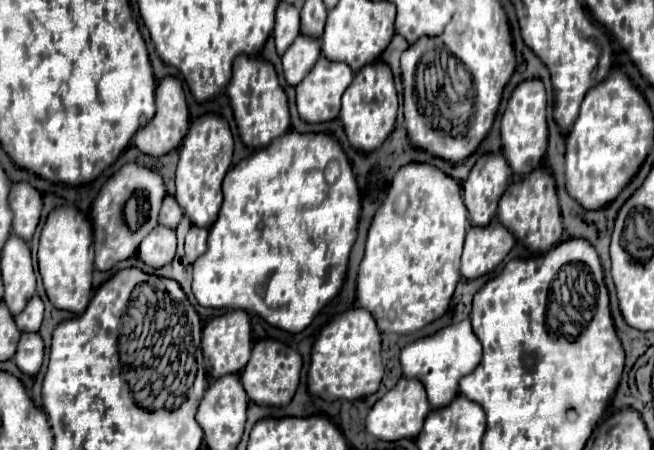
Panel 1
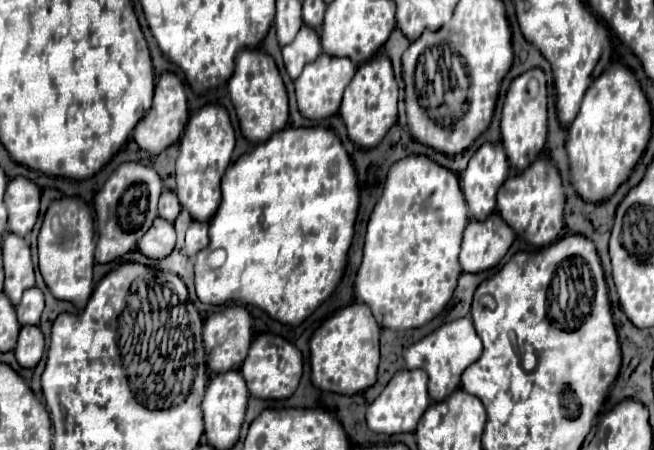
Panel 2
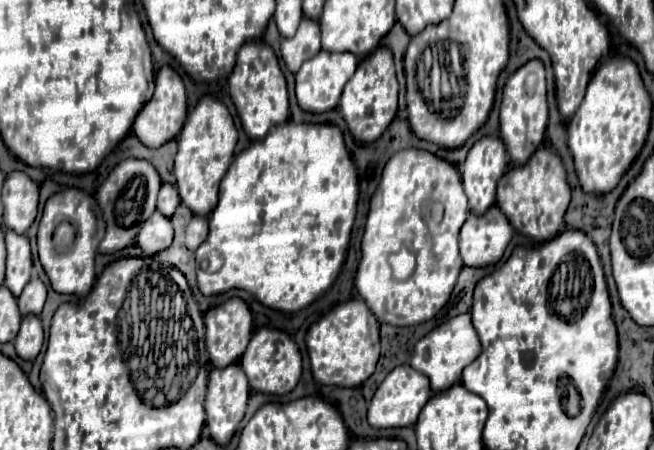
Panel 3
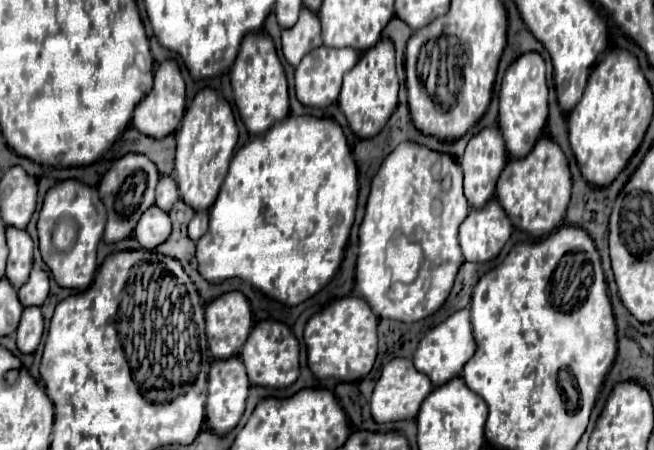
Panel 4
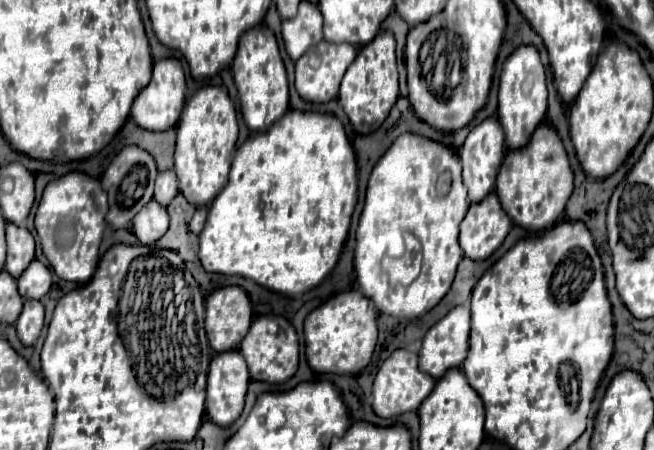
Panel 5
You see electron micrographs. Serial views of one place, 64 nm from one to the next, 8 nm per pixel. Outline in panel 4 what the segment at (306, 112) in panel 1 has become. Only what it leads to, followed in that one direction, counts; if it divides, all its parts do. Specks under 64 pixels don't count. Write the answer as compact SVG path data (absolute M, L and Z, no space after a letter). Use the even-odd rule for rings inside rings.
M314 48L304 56L296 68L296 96L304 106L326 108L336 102L342 86L342 76L356 64L358 52L354 48Z

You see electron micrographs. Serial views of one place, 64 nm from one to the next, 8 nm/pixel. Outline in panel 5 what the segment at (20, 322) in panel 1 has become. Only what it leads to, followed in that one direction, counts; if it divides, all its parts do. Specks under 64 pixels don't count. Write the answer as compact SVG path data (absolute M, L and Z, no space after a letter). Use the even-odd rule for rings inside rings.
M32 260L32 264L28 264L28 268L18 278L18 290L22 298L40 300L50 290L50 278L50 270L40 260Z

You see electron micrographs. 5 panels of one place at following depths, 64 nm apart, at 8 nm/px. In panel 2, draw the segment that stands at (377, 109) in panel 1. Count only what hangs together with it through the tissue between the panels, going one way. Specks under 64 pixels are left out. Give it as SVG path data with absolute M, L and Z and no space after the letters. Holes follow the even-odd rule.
M376 54L372 60L360 64L356 76L346 86L340 106L340 116L348 128L350 140L362 148L374 148L390 130L390 126L396 122L398 116L396 102L398 102L398 84L394 80L390 58L386 54Z

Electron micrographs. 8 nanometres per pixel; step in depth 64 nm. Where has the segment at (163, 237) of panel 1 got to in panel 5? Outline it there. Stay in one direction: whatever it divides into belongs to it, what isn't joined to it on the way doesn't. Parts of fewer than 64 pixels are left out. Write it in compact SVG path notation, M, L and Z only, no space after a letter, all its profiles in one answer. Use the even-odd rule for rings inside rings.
M152 198L132 220L132 232L142 244L154 244L168 230L168 212Z

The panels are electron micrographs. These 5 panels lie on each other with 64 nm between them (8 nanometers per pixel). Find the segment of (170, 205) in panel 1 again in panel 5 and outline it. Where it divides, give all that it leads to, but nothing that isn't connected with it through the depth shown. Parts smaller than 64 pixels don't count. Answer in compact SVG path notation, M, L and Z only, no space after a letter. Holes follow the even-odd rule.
M164 170L158 172L156 186L154 186L154 200L160 202L162 206L168 206L170 200L178 194L178 178L174 170Z

